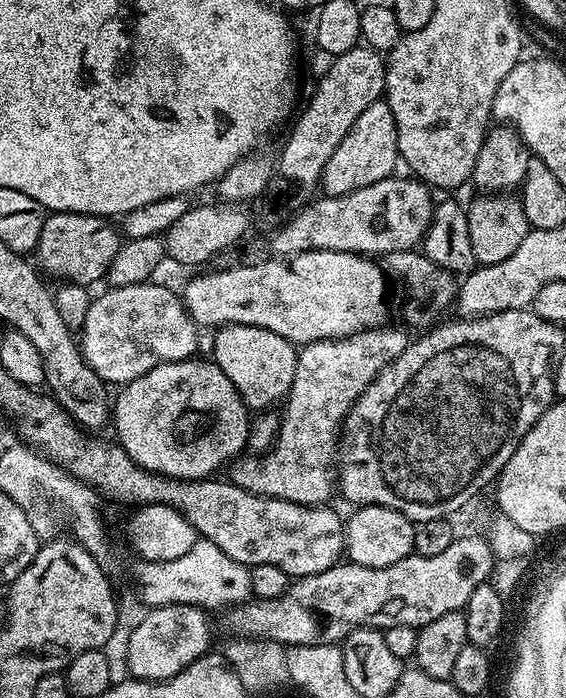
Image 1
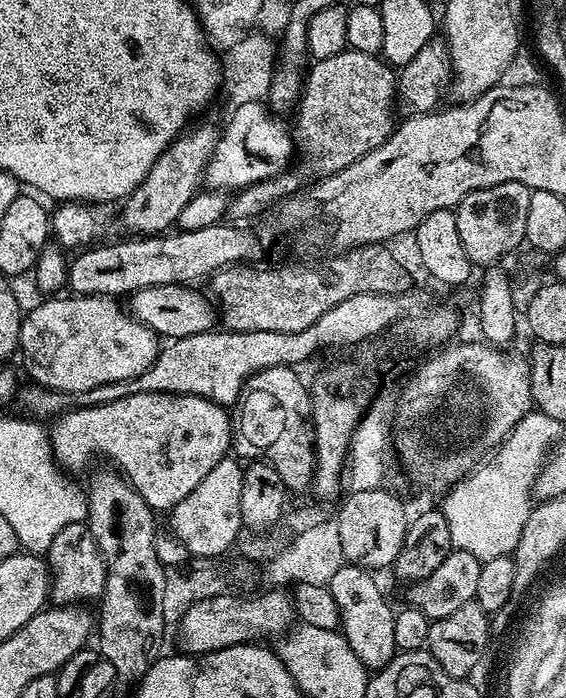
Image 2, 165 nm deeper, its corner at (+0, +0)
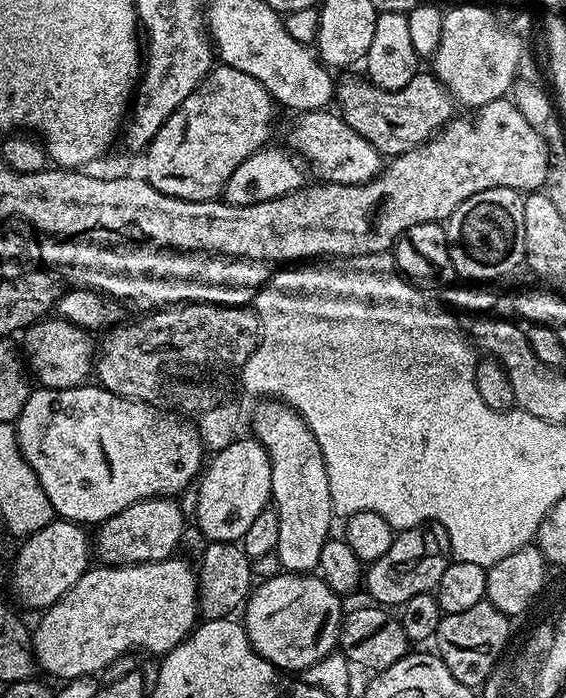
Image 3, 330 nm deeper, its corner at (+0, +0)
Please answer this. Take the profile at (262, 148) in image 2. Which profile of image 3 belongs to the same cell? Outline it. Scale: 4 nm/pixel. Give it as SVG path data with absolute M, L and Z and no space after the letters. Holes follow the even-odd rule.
M332 110L301 112L288 128L287 147L304 157L313 173L320 172L319 179L330 184L365 184L380 175L380 152L358 130L344 121L343 115Z

